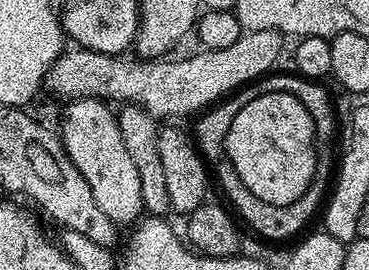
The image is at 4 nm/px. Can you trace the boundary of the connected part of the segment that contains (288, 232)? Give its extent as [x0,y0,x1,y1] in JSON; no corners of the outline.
[227,77,338,243]

